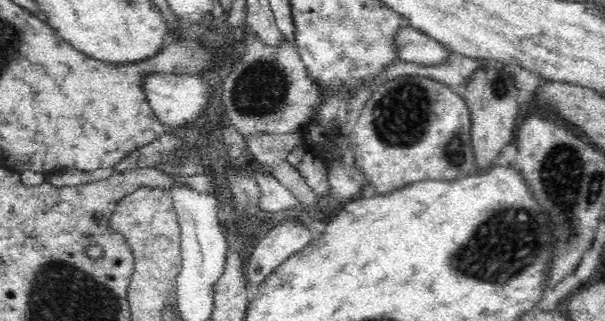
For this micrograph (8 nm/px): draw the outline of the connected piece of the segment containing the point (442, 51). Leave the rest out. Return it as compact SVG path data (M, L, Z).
M406 23L395 35L395 47L401 61L425 66L441 64L451 54L437 40Z

